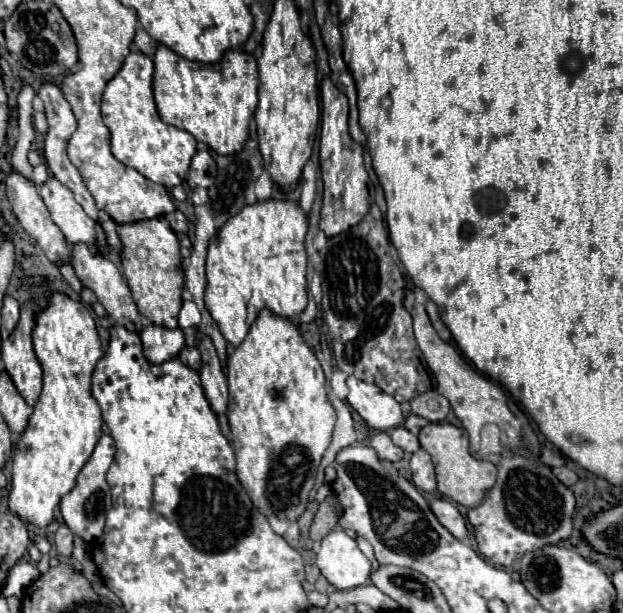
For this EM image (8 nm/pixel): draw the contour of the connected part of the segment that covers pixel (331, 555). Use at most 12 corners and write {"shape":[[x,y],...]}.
{"shape":[[337,528],[319,548],[317,566],[331,586],[369,580],[371,562]]}

